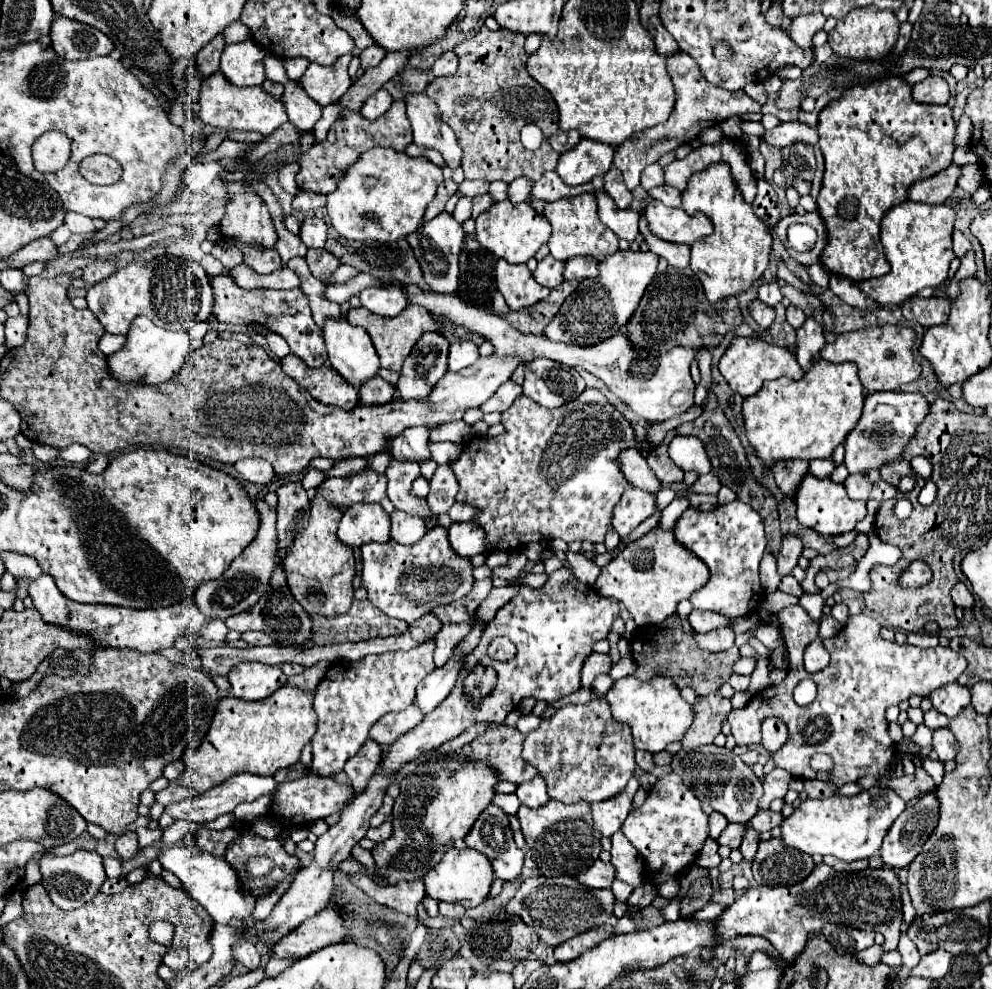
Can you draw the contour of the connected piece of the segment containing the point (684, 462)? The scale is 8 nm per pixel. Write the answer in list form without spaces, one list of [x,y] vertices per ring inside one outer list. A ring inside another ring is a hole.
[[[673,437],[669,443],[669,457],[683,471],[693,471],[697,475],[711,471],[705,447],[695,437]]]

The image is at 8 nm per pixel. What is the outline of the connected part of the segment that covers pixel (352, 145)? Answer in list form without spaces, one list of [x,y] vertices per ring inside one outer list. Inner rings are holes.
[[[403,99],[393,101],[391,109],[385,115],[381,115],[377,121],[367,121],[359,113],[347,113],[333,125],[329,135],[337,137],[337,143],[331,143],[329,139],[325,143],[315,143],[299,161],[301,171],[297,173],[297,185],[301,189],[309,189],[309,191],[317,191],[317,193],[327,195],[327,193],[335,191],[343,171],[347,167],[351,167],[351,163],[355,163],[355,159],[359,159],[359,155],[363,151],[369,151],[373,147],[391,147],[395,151],[405,151],[407,145],[413,141],[411,123],[405,115],[405,101]],[[339,131],[343,133],[343,137],[337,135]]]

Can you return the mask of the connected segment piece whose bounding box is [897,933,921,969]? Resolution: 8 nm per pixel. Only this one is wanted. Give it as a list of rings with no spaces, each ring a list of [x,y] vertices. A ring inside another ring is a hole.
[[[903,933],[901,939],[899,939],[897,951],[903,955],[903,965],[905,965],[907,969],[913,969],[913,967],[919,963],[919,959],[921,959],[921,955],[919,955],[915,943],[913,943],[905,933]]]

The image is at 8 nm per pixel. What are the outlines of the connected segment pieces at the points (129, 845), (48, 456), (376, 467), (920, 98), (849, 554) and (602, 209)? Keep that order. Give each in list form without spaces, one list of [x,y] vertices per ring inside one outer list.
[[[131,829],[125,831],[125,833],[121,833],[121,835],[117,837],[117,841],[115,841],[115,849],[117,849],[121,861],[129,861],[129,859],[133,859],[133,857],[139,853],[137,833],[131,831]]]
[[[35,443],[33,445],[33,453],[39,461],[43,463],[55,463],[59,459],[59,449],[57,447],[51,447],[51,445],[41,445],[41,443]]]
[[[383,450],[375,454],[372,458],[372,464],[370,465],[373,471],[378,473],[383,473],[387,466],[389,465],[392,456],[386,450]]]
[[[929,75],[925,81],[913,85],[913,99],[917,103],[945,105],[949,99],[949,85],[941,75]]]
[[[859,533],[857,539],[853,541],[853,545],[845,547],[845,549],[837,549],[831,555],[819,555],[810,560],[810,565],[806,569],[806,575],[803,580],[803,589],[810,594],[819,593],[819,589],[814,583],[817,573],[825,569],[825,567],[847,567],[847,565],[855,565],[869,549],[869,541],[865,533]]]
[[[597,191],[595,199],[597,199],[597,209],[599,209],[599,219],[617,237],[633,241],[637,237],[637,233],[639,233],[639,229],[637,229],[639,213],[631,211],[631,209],[619,209],[619,207],[615,207],[615,201],[605,191]]]

